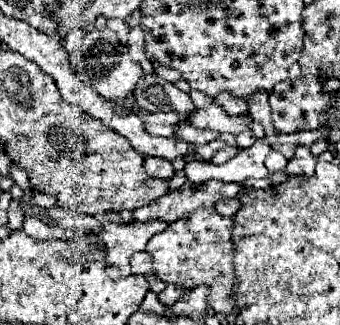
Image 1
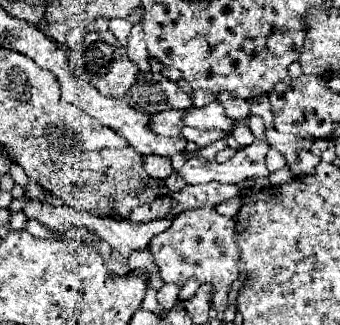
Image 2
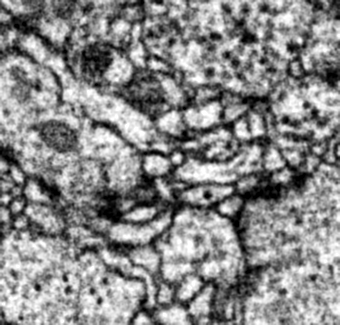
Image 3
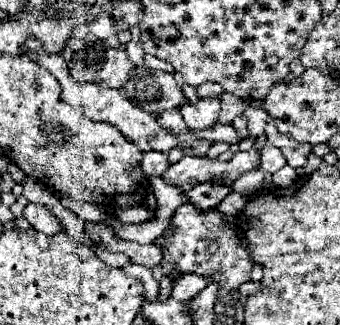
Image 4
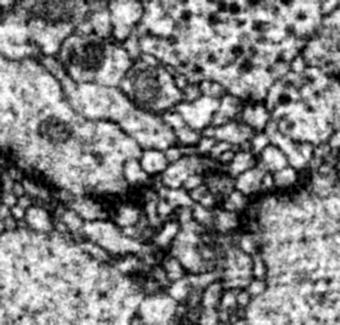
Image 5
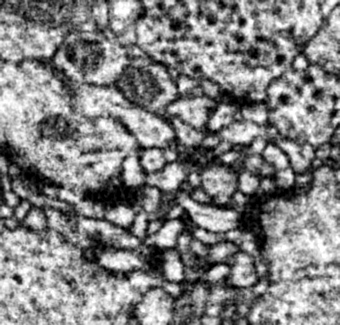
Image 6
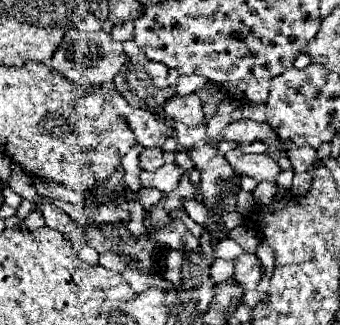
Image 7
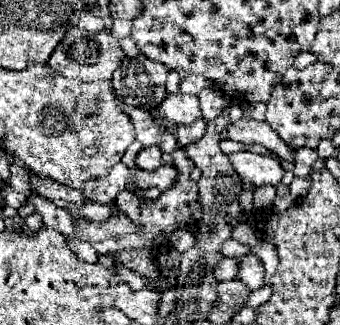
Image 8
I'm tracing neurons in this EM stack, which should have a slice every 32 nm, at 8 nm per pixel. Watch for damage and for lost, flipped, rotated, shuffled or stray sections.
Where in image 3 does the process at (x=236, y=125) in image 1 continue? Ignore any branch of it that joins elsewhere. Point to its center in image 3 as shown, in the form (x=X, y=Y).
(x=199, y=118)

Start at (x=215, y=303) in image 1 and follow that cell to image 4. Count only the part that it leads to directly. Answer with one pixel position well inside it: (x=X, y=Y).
(x=203, y=246)

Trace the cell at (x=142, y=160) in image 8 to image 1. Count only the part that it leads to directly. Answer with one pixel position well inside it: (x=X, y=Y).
(x=163, y=169)

